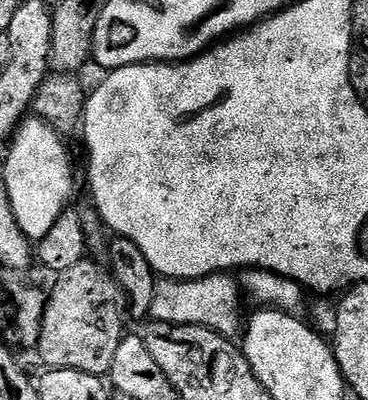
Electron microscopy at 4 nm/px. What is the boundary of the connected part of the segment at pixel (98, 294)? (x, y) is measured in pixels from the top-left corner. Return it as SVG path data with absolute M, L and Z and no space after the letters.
M85 259L74 263L70 271L62 271L52 285L52 293L47 294L48 302L42 319L42 335L38 352L48 369L73 369L104 375L111 370L118 343L126 336L126 305L122 300L120 284L113 279L111 272L99 260Z

